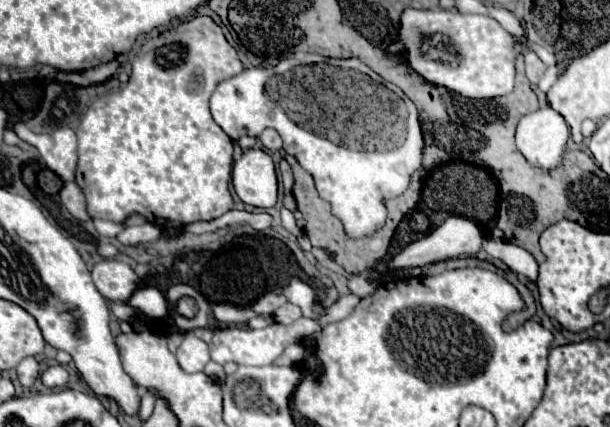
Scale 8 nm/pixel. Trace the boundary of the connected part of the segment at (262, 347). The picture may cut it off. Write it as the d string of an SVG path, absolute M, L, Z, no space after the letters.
M272 325L272 327L252 329L252 331L228 327L228 329L214 331L208 347L210 347L212 361L216 361L220 365L224 365L228 361L234 361L238 365L270 365L284 351L284 347L294 343L296 339L300 339L300 327L290 327L290 325L286 325L286 327L284 325Z

